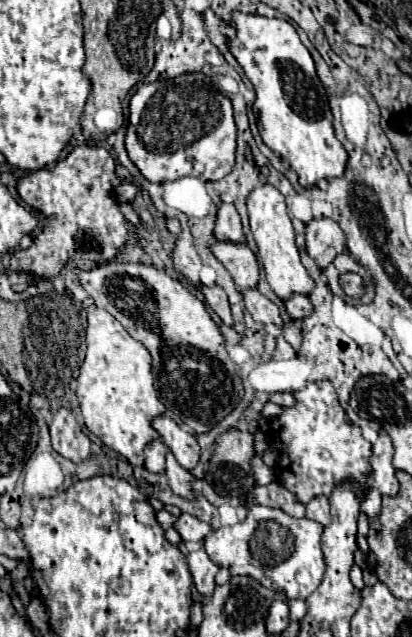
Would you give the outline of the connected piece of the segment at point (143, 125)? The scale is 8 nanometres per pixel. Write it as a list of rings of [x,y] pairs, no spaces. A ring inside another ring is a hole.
[[[189,72],[173,80],[143,84],[133,94],[129,110],[127,152],[149,182],[163,184],[183,176],[201,176],[215,182],[233,170],[237,148],[233,106],[227,96],[217,92],[211,76]],[[195,162],[203,168],[195,168]]]

